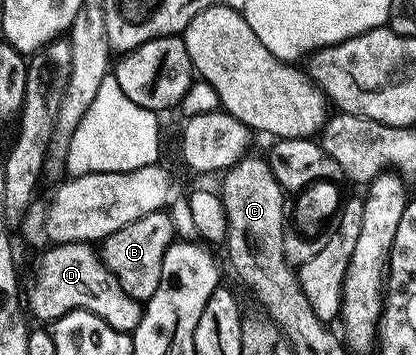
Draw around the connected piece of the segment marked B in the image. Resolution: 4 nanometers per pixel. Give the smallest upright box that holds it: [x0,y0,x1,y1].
[103,211,175,302]

